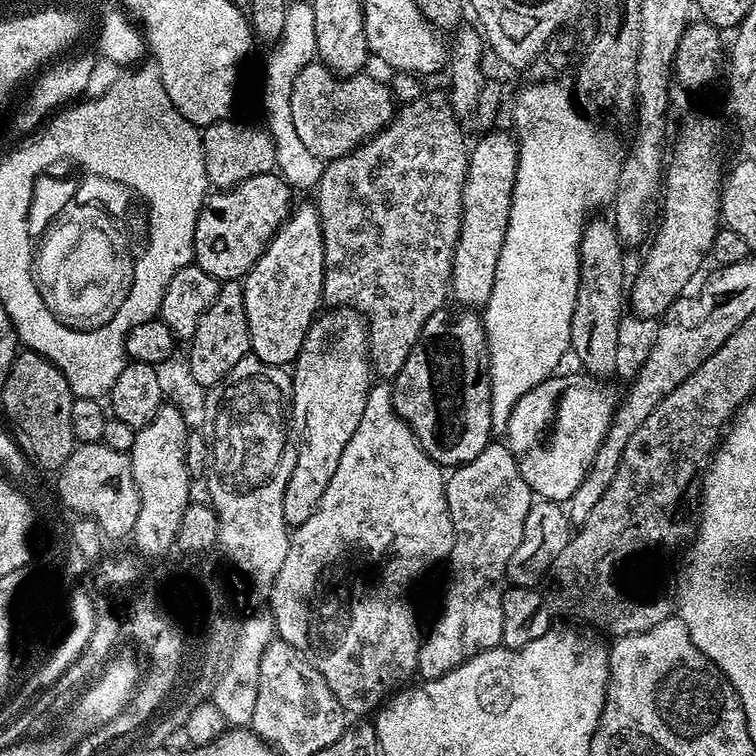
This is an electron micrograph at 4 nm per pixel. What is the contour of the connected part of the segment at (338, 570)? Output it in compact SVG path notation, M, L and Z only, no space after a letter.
M376 382L368 390L366 410L362 410L362 418L358 421L358 430L354 430L350 442L346 442L346 450L342 450L342 458L338 461L338 470L334 470L334 478L330 478L330 486L326 486L326 494L322 494L320 504L314 510L314 514L310 514L310 518L306 518L306 522L302 522L291 533L286 562L282 562L282 570L278 570L278 578L270 589L270 597L272 596L270 611L272 619L276 621L275 635L279 639L285 640L291 648L298 650L304 659L311 662L314 670L318 670L318 674L322 676L326 686L330 688L345 713L352 715L353 712L356 715L353 717L364 718L367 717L364 716L367 712L375 713L389 696L393 695L401 686L407 685L417 675L416 663L422 639L422 624L420 628L420 620L416 617L416 608L412 605L412 587L415 586L419 576L424 576L431 570L432 564L438 563L439 560L440 563L447 561L456 537L444 494L445 483L446 476L441 465L434 463L421 450L416 435L408 428L408 423L394 410L391 383Z

